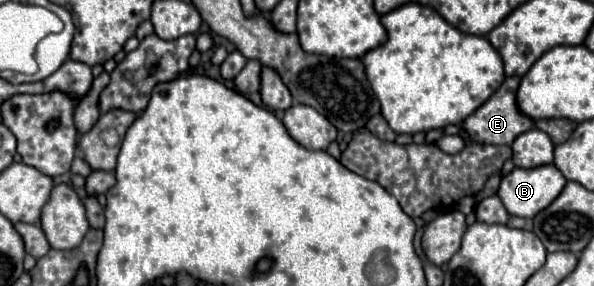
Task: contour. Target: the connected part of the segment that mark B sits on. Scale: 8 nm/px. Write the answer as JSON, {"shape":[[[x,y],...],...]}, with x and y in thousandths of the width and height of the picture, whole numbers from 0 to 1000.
{"shape":[[[926,570],[896,591],[862,591],[845,619],[838,689],[869,759],[899,759],[919,731],[949,661],[949,612]]]}

